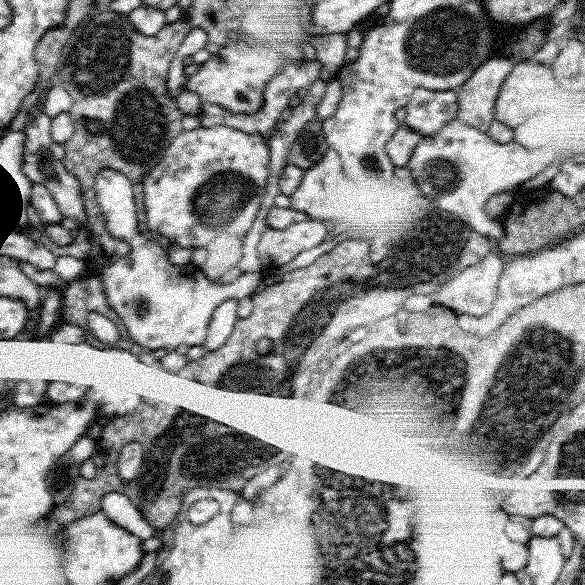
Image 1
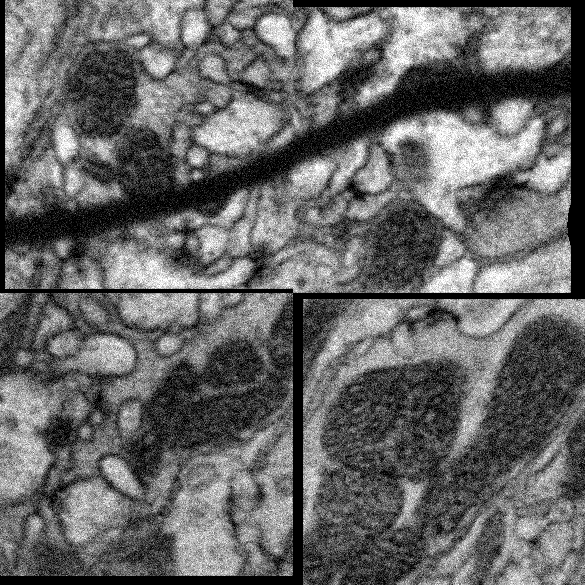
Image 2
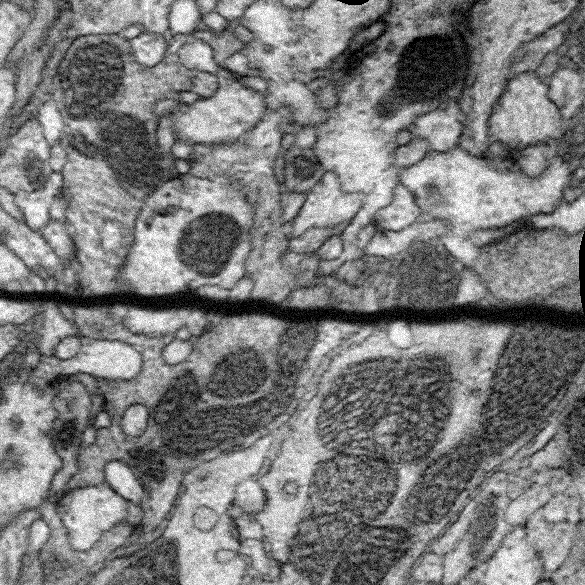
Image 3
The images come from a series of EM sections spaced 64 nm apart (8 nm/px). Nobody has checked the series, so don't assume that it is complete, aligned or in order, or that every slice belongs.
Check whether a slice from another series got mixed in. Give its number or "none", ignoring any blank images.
none

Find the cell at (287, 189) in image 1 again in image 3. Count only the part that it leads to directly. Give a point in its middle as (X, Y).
(293, 202)

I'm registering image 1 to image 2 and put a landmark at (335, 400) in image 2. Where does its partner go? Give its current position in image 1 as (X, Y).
(335, 377)

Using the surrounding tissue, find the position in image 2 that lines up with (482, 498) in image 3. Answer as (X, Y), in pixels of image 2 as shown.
(489, 515)

